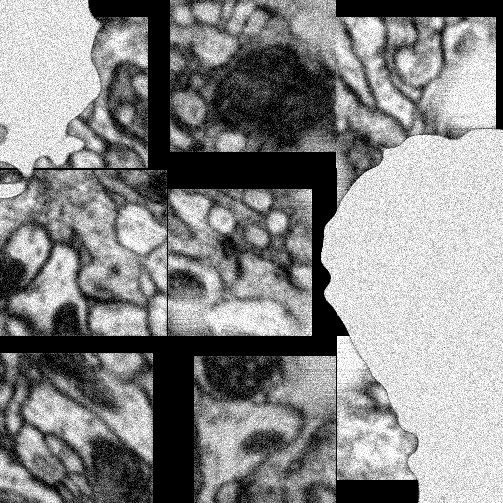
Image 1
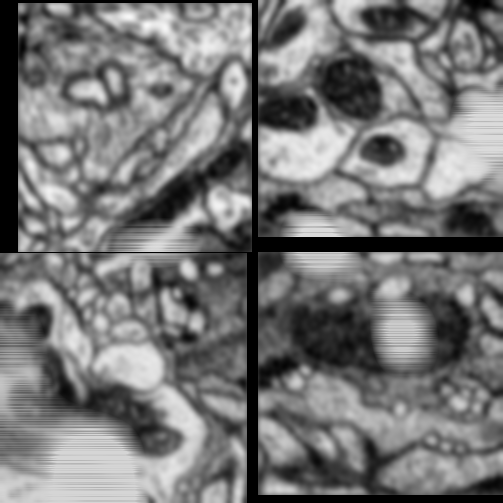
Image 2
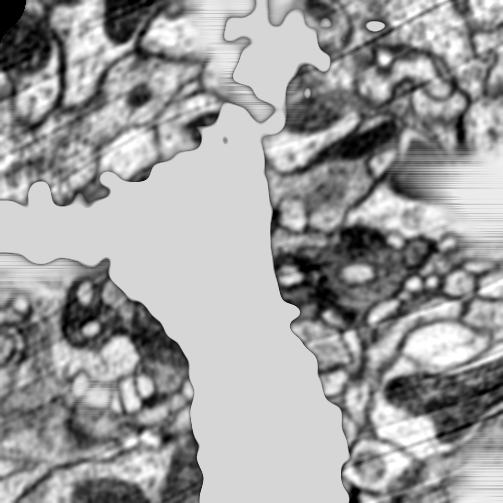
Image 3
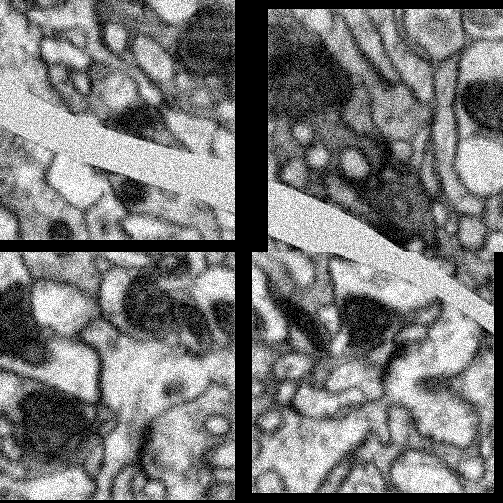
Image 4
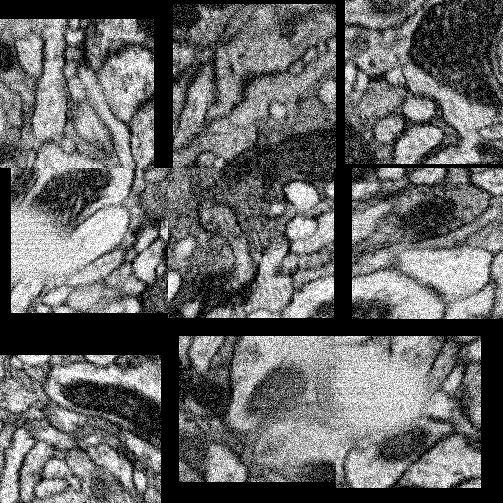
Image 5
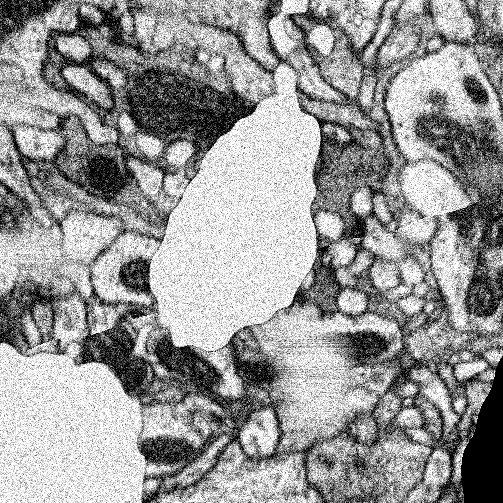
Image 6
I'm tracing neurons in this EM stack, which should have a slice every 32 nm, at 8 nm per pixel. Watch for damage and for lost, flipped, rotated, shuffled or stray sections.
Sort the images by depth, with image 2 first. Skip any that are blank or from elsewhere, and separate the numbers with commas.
2, 5, 6, 1, 3, 4

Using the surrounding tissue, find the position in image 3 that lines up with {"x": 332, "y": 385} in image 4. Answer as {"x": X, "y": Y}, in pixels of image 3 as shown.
{"x": 418, "y": 92}

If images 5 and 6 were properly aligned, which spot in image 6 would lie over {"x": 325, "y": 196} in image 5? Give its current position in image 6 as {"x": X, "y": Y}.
{"x": 159, "y": 151}

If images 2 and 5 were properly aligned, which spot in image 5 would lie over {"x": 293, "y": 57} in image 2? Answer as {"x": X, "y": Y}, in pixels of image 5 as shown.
{"x": 311, "y": 440}

